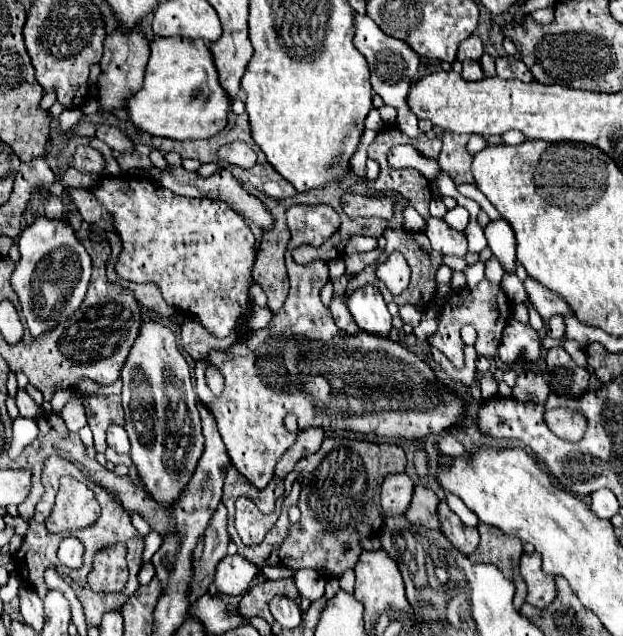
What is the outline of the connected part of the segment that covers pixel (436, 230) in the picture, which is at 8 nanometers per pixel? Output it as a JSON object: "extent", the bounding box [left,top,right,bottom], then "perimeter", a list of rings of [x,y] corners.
{"extent":[424,216,466,258],"perimeter":[[[424,216],[426,220],[426,236],[430,238],[430,244],[436,252],[442,254],[454,254],[464,258],[466,254],[466,236],[462,232],[454,232],[454,228],[448,228],[442,218]]]}

